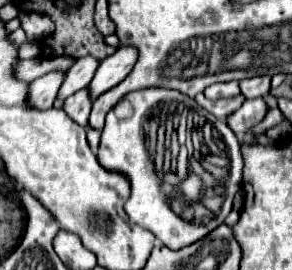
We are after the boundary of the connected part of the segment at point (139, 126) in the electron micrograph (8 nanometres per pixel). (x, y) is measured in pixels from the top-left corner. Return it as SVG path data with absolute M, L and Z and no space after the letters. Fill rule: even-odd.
M145 88L145 90L137 90L137 92L129 92L125 94L125 100L131 104L133 108L133 114L129 118L117 118L113 112L107 114L107 120L105 120L105 128L101 132L101 142L99 142L99 152L97 152L97 158L101 162L103 168L107 170L117 170L121 174L125 174L131 182L131 198L125 202L125 212L127 216L131 218L131 222L143 226L145 230L153 232L157 240L161 240L165 246L177 250L177 248L183 248L183 246L189 246L197 240L201 240L205 234L209 234L213 228L217 228L219 224L224 223L224 220L232 211L233 199L235 194L240 190L242 186L242 174L244 161L241 154L241 146L238 138L234 132L227 126L225 121L217 119L212 114L202 110L194 99L175 92L175 90L167 90L167 88ZM161 102L183 102L188 105L189 109L198 112L205 116L214 128L223 136L226 143L226 152L230 160L229 177L225 183L224 201L217 213L217 215L207 222L207 224L193 224L193 222L185 222L181 216L177 216L167 198L165 198L165 192L161 190L161 180L157 178L157 172L155 172L155 164L147 152L147 140L145 140L145 130L143 130L143 122L147 120L147 112L155 106L155 104L161 104ZM237 138L237 144L233 144L233 140ZM233 148L239 150L239 156L241 156L241 162L233 162Z

